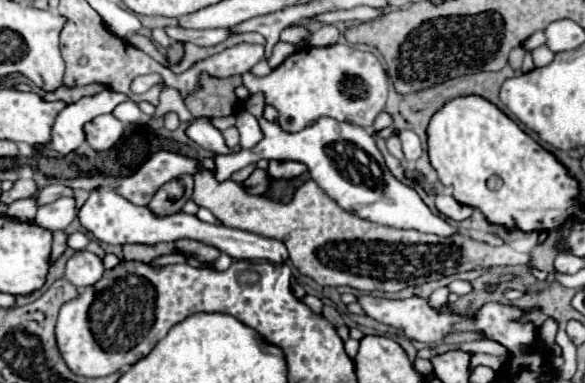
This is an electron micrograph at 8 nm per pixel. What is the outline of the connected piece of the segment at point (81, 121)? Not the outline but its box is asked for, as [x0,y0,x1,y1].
[38,90,128,156]

